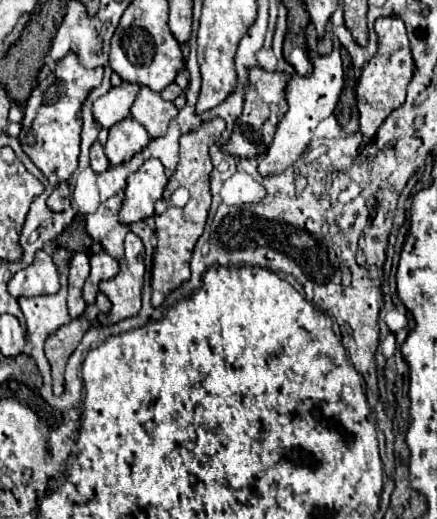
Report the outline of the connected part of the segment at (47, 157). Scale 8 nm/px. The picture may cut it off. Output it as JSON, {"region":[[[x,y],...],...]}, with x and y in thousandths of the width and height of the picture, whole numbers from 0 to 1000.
{"region":[[[160,100],[151,112],[128,119],[124,135],[114,135],[110,127],[92,135],[87,166],[73,173],[59,197],[41,270],[50,277],[50,289],[96,328],[96,335],[124,362],[124,370],[105,389],[119,408],[142,408],[160,401],[160,339],[178,324],[178,297],[183,297],[183,208],[201,177],[220,170],[229,158],[233,158],[233,131],[197,135],[178,123],[174,108]]]}

